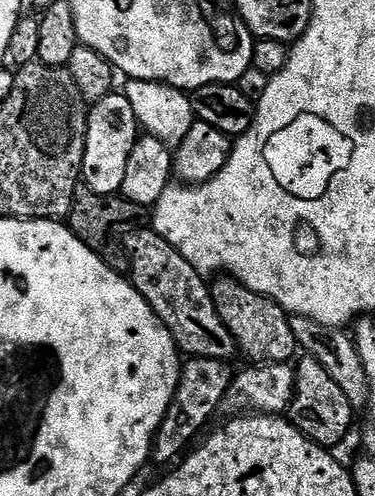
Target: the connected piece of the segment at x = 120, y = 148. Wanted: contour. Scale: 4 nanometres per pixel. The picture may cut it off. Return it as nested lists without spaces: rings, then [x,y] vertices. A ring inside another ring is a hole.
[[[114,90],[109,95],[104,96],[99,103],[89,108],[89,125],[85,135],[85,153],[81,163],[81,175],[84,187],[89,188],[102,198],[117,196],[123,186],[123,174],[127,174],[127,158],[131,158],[131,150],[139,138],[137,132],[137,112],[133,109],[133,104],[125,96],[120,96],[120,91]]]

